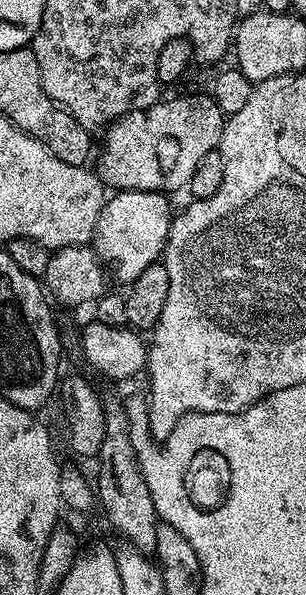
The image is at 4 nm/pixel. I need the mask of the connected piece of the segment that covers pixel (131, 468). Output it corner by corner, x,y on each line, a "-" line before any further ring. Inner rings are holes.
105,401
104,419
106,432
102,440
102,448
98,455
100,471
94,480
94,493
98,506
108,513
108,522
121,534
123,541
129,546
136,546
143,554
151,555
156,548
158,536
158,519
154,500
150,496
150,488
146,488
146,480
140,471
140,461
136,458
136,449
130,433
130,414
116,402

